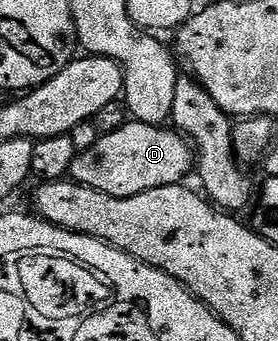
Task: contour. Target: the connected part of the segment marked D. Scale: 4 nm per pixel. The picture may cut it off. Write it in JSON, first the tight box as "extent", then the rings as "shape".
{"extent":[69,119,196,197],"shape":[[[133,119],[127,122],[111,133],[103,132],[92,147],[79,151],[70,168],[69,180],[104,195],[131,197],[144,195],[144,191],[156,191],[156,187],[183,184],[185,177],[195,172],[196,150],[177,129]]]}

